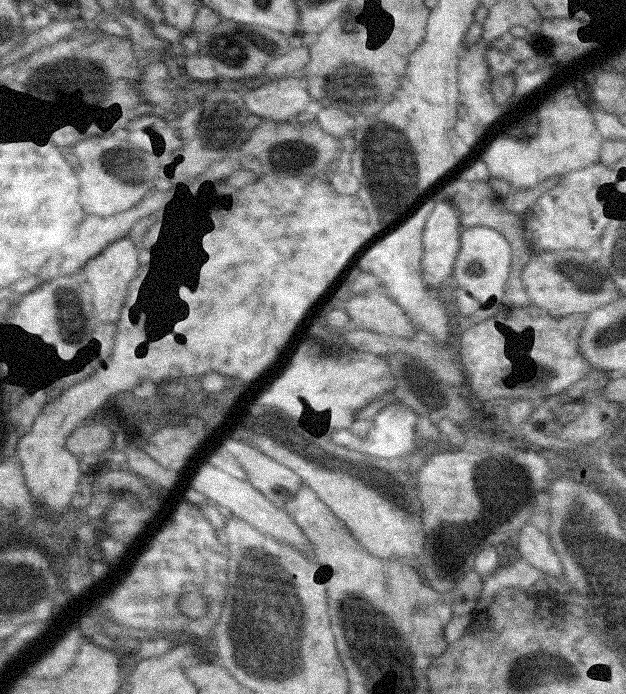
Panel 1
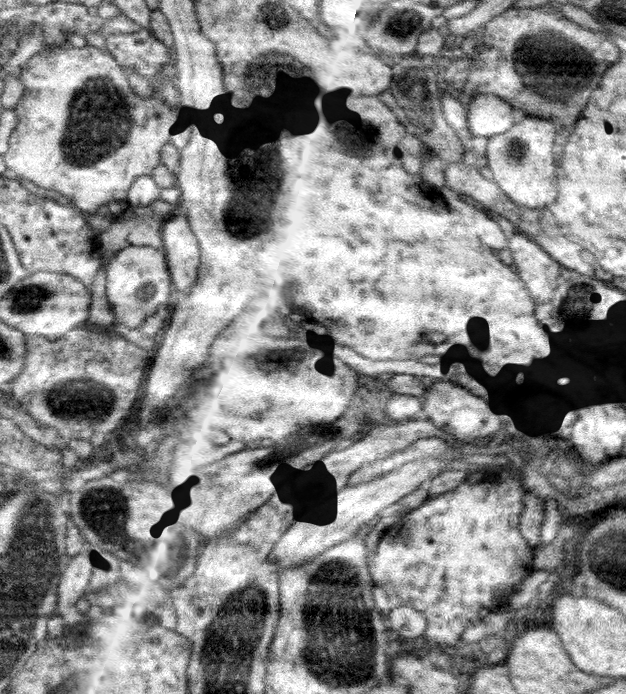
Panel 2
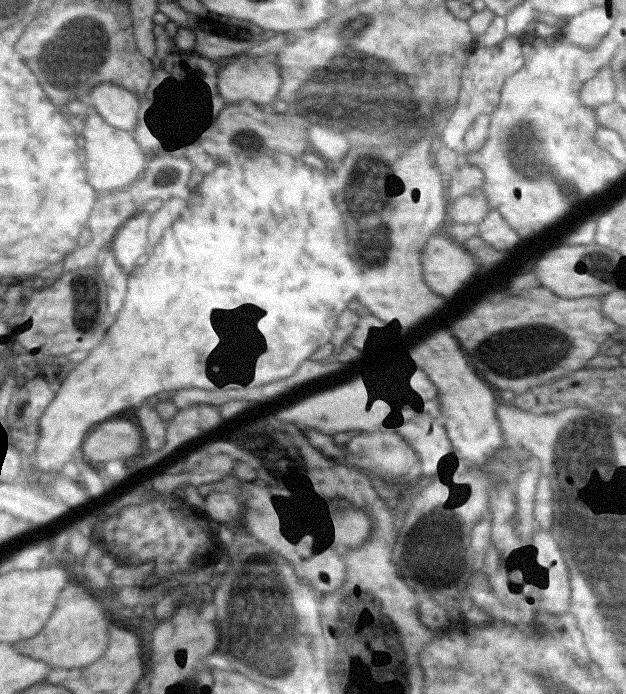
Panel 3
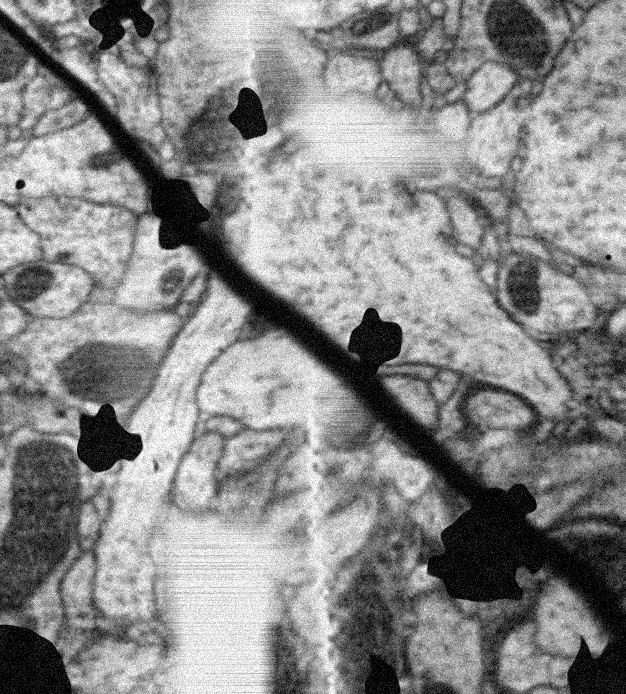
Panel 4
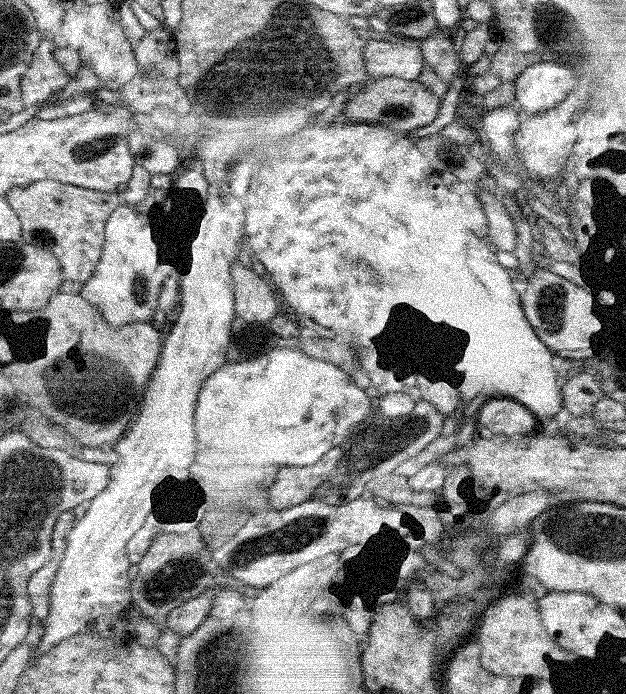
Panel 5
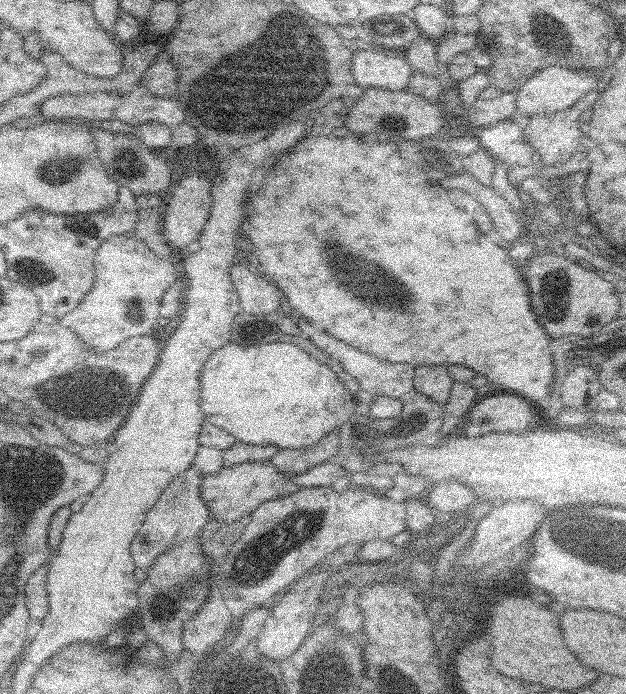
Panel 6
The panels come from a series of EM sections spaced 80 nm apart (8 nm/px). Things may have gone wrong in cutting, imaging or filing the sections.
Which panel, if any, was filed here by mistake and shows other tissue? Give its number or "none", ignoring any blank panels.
none

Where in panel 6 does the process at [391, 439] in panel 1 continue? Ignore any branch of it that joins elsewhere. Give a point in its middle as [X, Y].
[180, 516]

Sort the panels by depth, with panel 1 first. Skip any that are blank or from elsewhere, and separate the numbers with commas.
1, 2, 3, 4, 5, 6

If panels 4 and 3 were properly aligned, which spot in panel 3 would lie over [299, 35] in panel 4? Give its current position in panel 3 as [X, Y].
[306, 37]

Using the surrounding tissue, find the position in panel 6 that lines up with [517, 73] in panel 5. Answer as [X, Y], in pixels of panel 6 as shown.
[512, 87]

